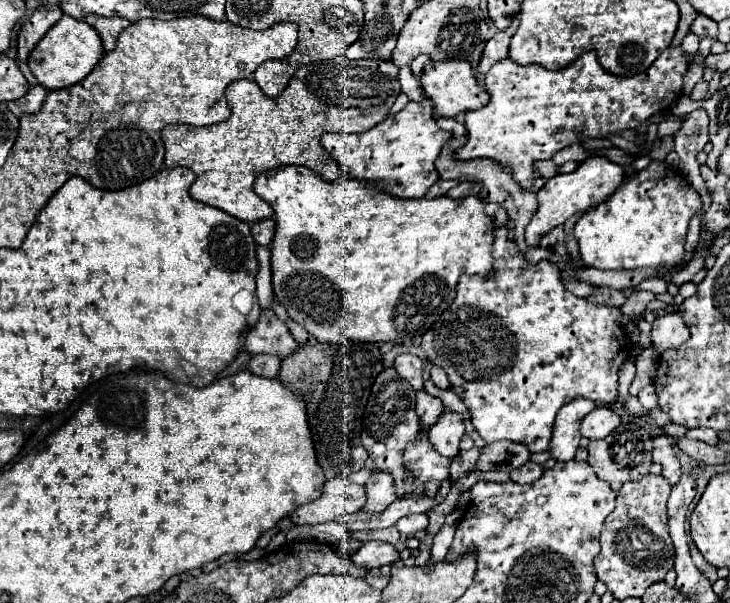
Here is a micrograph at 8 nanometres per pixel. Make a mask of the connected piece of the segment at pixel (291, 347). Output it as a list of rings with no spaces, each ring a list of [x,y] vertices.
[[[263,310],[259,322],[249,330],[245,344],[251,354],[273,354],[281,360],[297,352],[297,342],[273,310]]]

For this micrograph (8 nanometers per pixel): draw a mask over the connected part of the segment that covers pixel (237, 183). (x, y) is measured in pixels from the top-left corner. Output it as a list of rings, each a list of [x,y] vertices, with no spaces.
[[[339,56],[331,62],[315,62],[299,68],[291,82],[287,84],[287,88],[277,98],[267,98],[253,80],[231,82],[225,90],[227,104],[231,106],[229,120],[203,128],[171,124],[161,132],[161,138],[165,142],[165,168],[187,166],[195,172],[197,178],[190,188],[190,195],[197,202],[215,206],[249,224],[259,222],[263,218],[271,218],[273,209],[253,190],[255,176],[275,166],[299,164],[315,170],[323,180],[335,182],[339,178],[339,164],[321,146],[321,134],[325,132],[359,134],[379,124],[389,114],[391,106],[395,104],[401,92],[397,74],[399,68],[389,60],[359,60],[359,64],[355,66],[347,58]]]

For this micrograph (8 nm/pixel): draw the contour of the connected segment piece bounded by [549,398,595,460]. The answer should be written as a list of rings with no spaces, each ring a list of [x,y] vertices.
[[[577,398],[559,410],[559,416],[553,426],[551,436],[551,458],[553,460],[571,460],[579,446],[581,420],[595,408],[595,402]]]

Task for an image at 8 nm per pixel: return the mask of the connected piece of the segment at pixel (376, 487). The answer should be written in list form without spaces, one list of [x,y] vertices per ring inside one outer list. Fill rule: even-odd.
[[[379,468],[371,470],[371,476],[365,482],[365,492],[367,492],[367,502],[363,506],[363,512],[369,512],[369,514],[385,512],[389,504],[397,500],[393,476]]]

